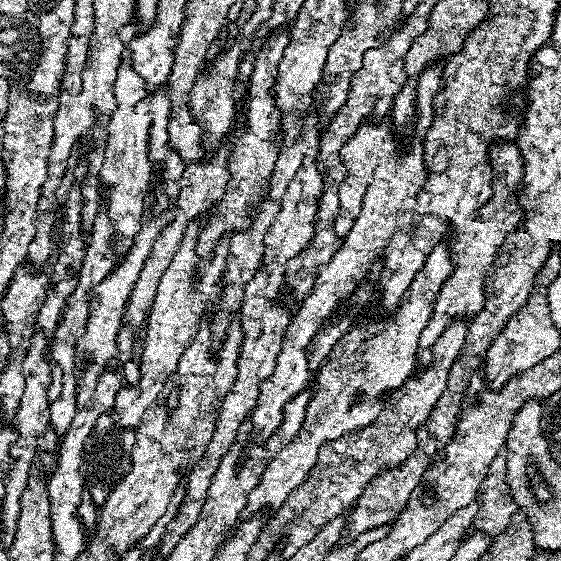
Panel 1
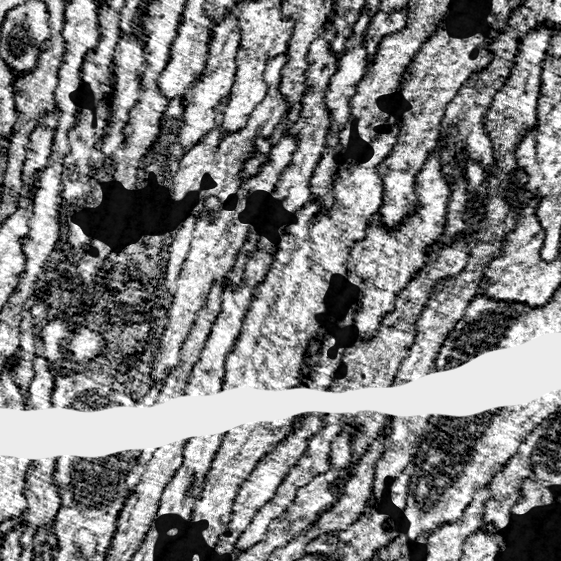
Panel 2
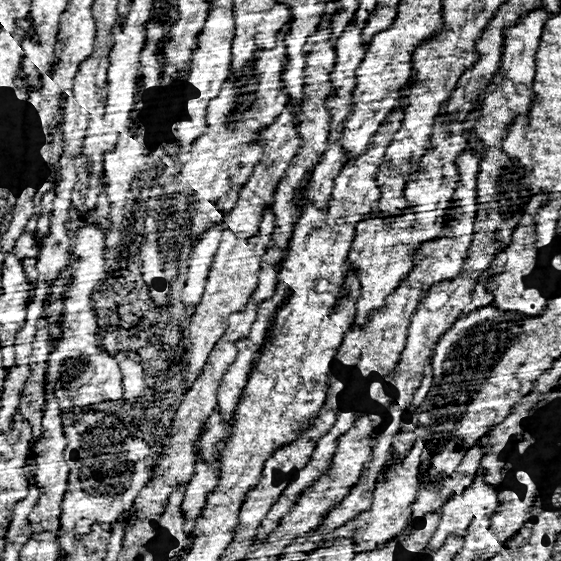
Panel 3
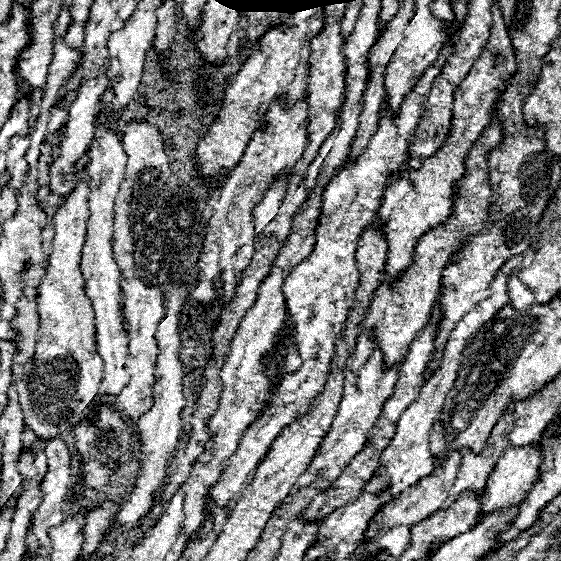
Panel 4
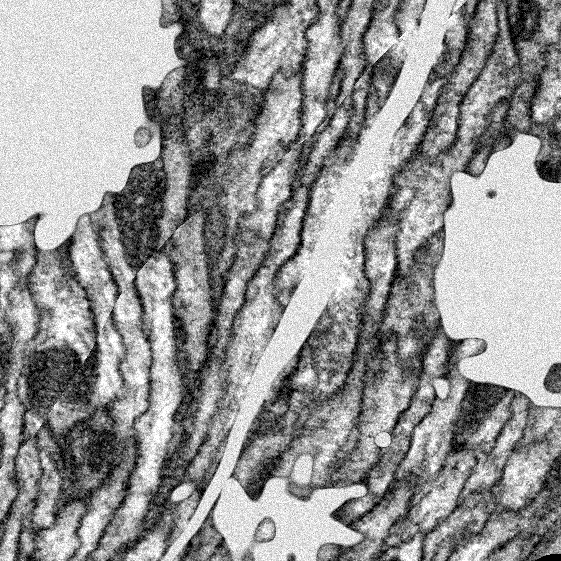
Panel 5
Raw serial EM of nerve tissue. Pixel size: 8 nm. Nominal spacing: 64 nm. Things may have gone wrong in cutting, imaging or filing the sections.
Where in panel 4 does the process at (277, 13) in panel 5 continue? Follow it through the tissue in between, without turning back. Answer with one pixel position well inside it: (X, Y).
(277, 67)

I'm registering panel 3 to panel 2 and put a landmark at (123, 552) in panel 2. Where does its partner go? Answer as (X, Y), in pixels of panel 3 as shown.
(128, 545)

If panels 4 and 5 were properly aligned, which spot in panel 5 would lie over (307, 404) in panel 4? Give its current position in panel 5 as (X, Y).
(321, 418)

